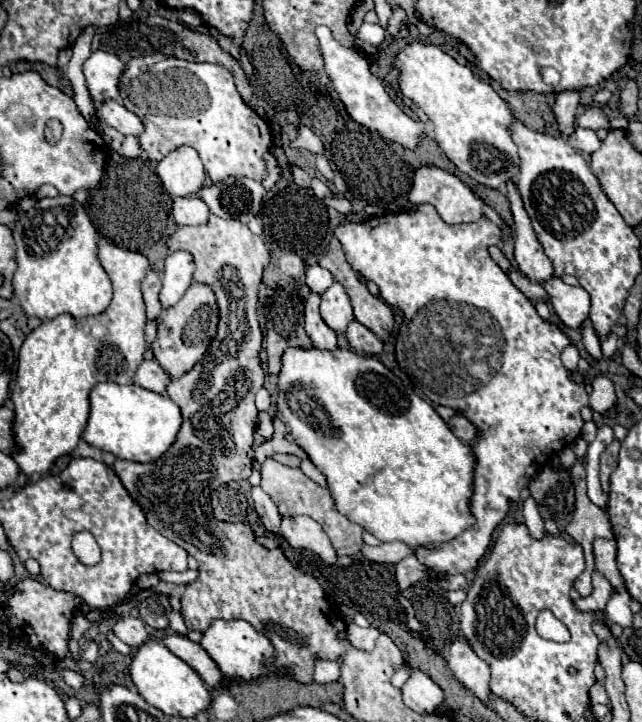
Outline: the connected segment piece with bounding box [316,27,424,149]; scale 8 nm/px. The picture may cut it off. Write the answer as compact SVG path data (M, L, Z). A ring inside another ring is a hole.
M318 27L316 29L316 37L320 41L320 49L322 49L322 57L324 57L324 65L326 65L326 73L332 79L334 91L338 93L338 97L344 101L344 107L348 111L348 115L368 127L378 131L384 139L390 139L394 143L400 143L408 149L414 149L418 145L418 137L424 133L424 125L418 119L410 119L386 93L384 85L380 83L378 77L374 77L370 73L370 61L358 51L358 49L346 49L342 47L332 35L330 29L326 27Z

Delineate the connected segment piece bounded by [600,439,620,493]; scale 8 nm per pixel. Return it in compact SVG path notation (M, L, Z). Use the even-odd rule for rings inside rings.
M612 441L612 445L608 445L608 449L604 449L604 453L600 455L600 483L604 493L608 493L608 479L610 473L616 469L618 465L618 449L620 449L620 441Z

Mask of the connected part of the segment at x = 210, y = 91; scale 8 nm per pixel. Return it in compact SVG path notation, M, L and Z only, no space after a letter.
M132 57L118 85L118 101L144 123L140 147L152 161L162 161L172 149L188 145L198 151L212 183L226 177L264 179L262 153L270 149L270 127L236 91L232 73L214 63L190 63L176 57Z

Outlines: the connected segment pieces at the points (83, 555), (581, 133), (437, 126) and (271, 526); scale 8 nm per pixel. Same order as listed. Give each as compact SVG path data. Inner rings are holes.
M88 531L74 533L71 545L73 553L78 557L78 561L82 561L84 565L96 565L100 561L100 547L98 547L96 539Z
M576 127L576 131L574 131L574 145L576 145L576 149L580 149L580 151L594 153L596 149L600 149L600 139L596 137L596 131Z
M410 41L404 49L398 51L394 57L394 65L398 67L398 85L404 97L412 99L414 105L418 105L428 119L434 123L434 139L440 145L440 149L448 155L448 159L466 175L470 175L474 181L492 187L492 189L504 189L508 181L514 181L518 175L518 151L516 145L508 133L508 125L512 123L512 113L504 99L498 97L498 93L484 83L482 79L476 79L472 69L468 65L458 63L450 55L446 55L438 45L424 43L424 41Z
M260 485L252 487L252 499L254 499L254 507L264 523L264 527L270 533L280 533L280 513L274 505L274 501L268 497L268 493L264 493L264 489Z

